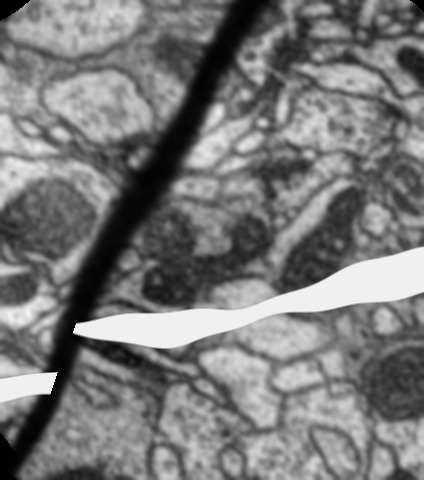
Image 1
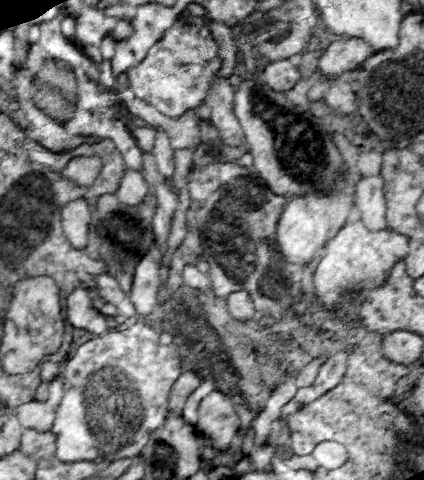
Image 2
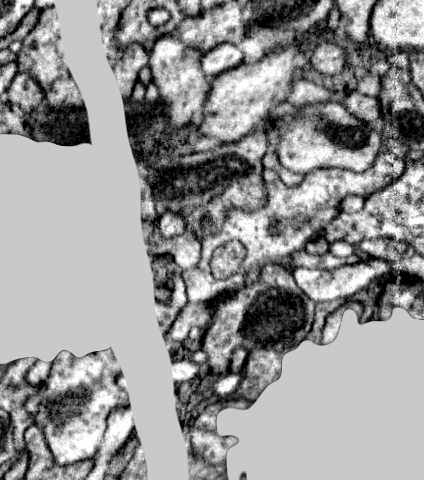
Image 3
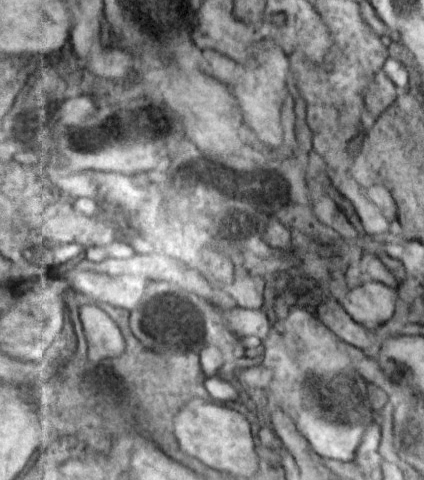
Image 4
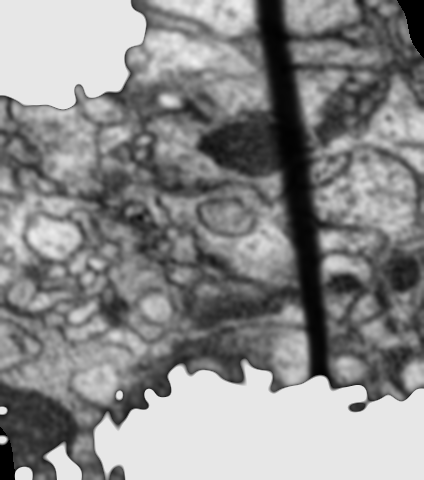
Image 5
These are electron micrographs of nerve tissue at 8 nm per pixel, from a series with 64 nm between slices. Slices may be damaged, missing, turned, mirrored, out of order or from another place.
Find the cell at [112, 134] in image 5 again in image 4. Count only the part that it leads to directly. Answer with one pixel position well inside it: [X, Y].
[256, 377]

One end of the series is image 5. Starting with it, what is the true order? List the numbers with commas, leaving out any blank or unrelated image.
5, 3, 4, 1, 2

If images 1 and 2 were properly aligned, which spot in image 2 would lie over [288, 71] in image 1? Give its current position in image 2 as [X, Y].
[113, 87]

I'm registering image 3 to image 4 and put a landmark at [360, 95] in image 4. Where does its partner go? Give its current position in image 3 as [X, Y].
[41, 101]

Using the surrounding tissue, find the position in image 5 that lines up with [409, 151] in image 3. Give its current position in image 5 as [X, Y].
[390, 252]

